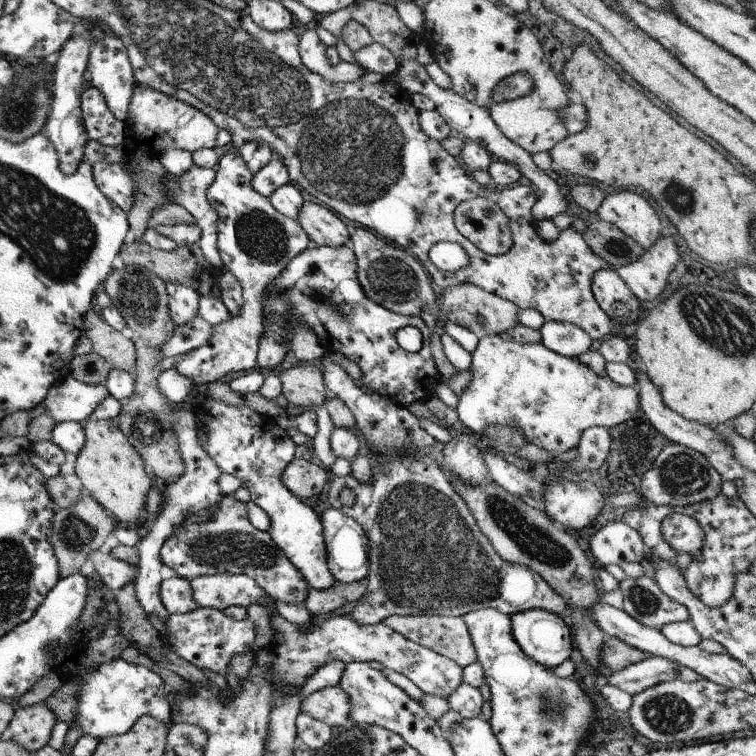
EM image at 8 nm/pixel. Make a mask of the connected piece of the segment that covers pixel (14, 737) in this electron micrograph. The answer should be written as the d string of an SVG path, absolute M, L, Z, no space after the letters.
M45 704L19 707L7 724L5 737L31 754L47 744L55 724L55 716L47 710Z

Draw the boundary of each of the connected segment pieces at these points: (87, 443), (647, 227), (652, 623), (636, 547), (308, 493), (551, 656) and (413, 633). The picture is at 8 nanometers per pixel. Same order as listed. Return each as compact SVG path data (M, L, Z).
M88 417L82 422L84 442L76 455L75 475L82 489L99 504L114 521L137 525L145 514L145 500L151 488L150 479L141 458L129 446L115 420L96 420Z
M635 192L606 194L597 208L600 220L612 224L644 251L665 234L655 210Z
M647 576L624 577L618 582L622 603L619 606L625 614L648 628L661 628L671 622L688 621L687 610L670 600Z
M622 523L603 526L589 538L589 552L601 568L619 566L621 562L640 562L644 557L641 538Z
M291 460L281 474L281 484L296 498L303 500L325 491L329 472L307 460Z
M532 609L511 615L511 635L518 648L535 664L541 664L547 669L555 667L569 659L571 652L570 631L559 616L547 610Z
M392 615L383 618L381 624L387 626L387 628L391 628L393 632L397 632L397 634L414 644L433 650L436 654L453 660L457 666L461 666L461 669L476 661L473 644L461 617L442 615Z

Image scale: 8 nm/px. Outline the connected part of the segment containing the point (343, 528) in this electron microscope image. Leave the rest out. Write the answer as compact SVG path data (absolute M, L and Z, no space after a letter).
M332 507L321 512L325 564L336 583L353 583L366 578L368 572L368 541L365 532L351 518Z

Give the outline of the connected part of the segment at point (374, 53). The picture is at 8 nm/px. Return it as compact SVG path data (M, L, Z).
M372 41L367 46L352 52L357 66L367 73L379 73L387 78L399 66L393 55L380 44Z

